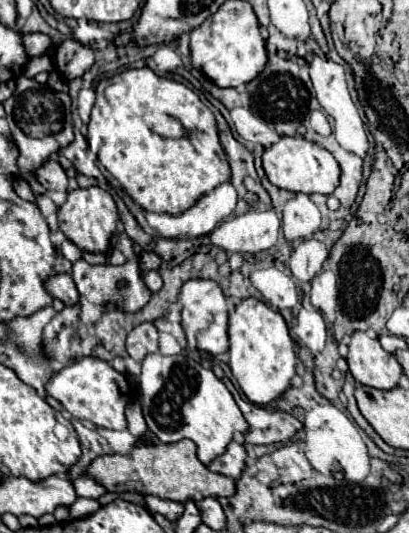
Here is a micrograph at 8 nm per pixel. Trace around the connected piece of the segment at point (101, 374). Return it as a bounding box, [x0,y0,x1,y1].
[46,357,130,429]

